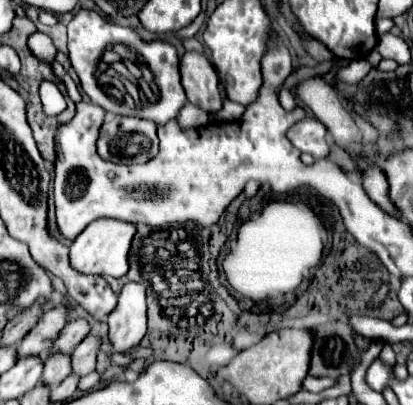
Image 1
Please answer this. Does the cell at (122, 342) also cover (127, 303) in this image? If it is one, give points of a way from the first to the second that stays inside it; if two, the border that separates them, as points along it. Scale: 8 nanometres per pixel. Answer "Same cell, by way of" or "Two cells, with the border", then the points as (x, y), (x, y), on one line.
Same cell, by way of (124, 323)

